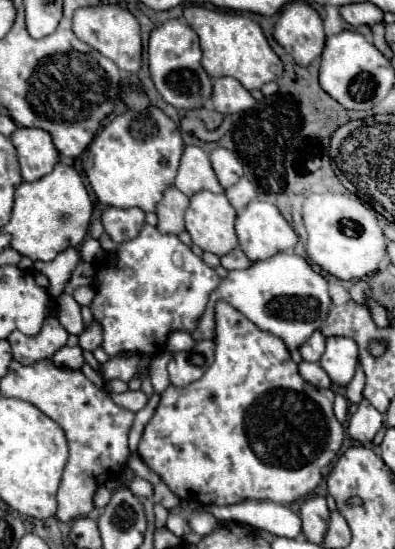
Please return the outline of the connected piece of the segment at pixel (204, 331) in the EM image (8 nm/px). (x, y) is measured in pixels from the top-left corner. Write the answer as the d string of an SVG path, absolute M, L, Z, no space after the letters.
M284 251L266 261L258 261L250 269L230 271L228 277L222 279L218 289L210 295L208 307L200 317L196 331L192 333L196 341L214 339L214 303L218 303L218 299L230 303L262 331L270 331L272 335L280 337L290 351L298 349L314 331L322 329L322 323L326 323L326 315L332 307L328 281L316 273L306 259L292 251Z

